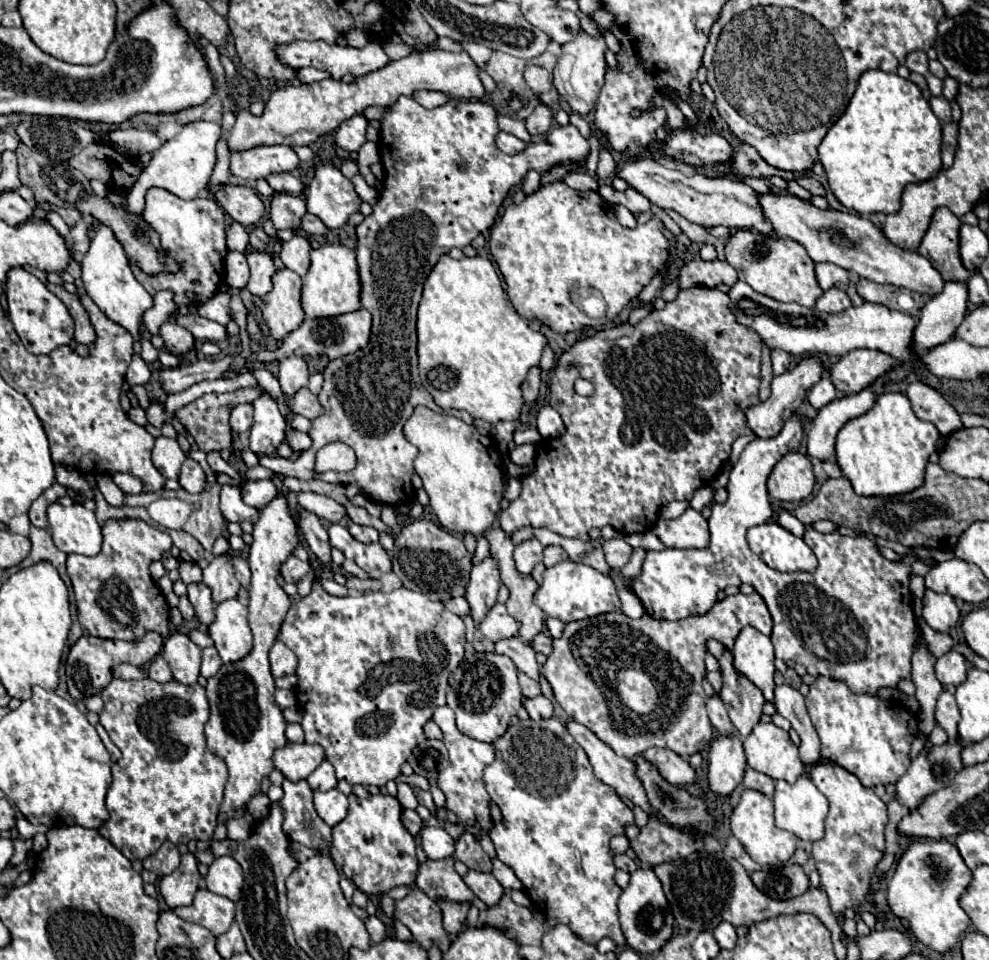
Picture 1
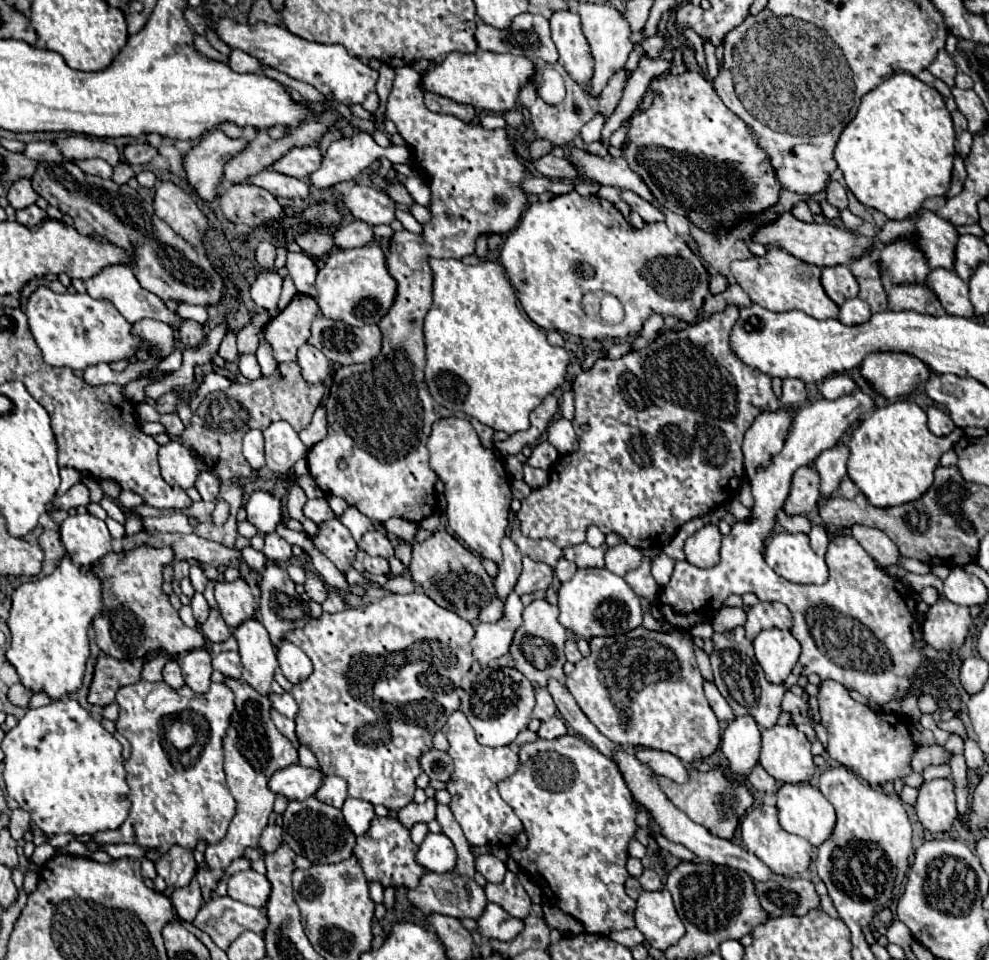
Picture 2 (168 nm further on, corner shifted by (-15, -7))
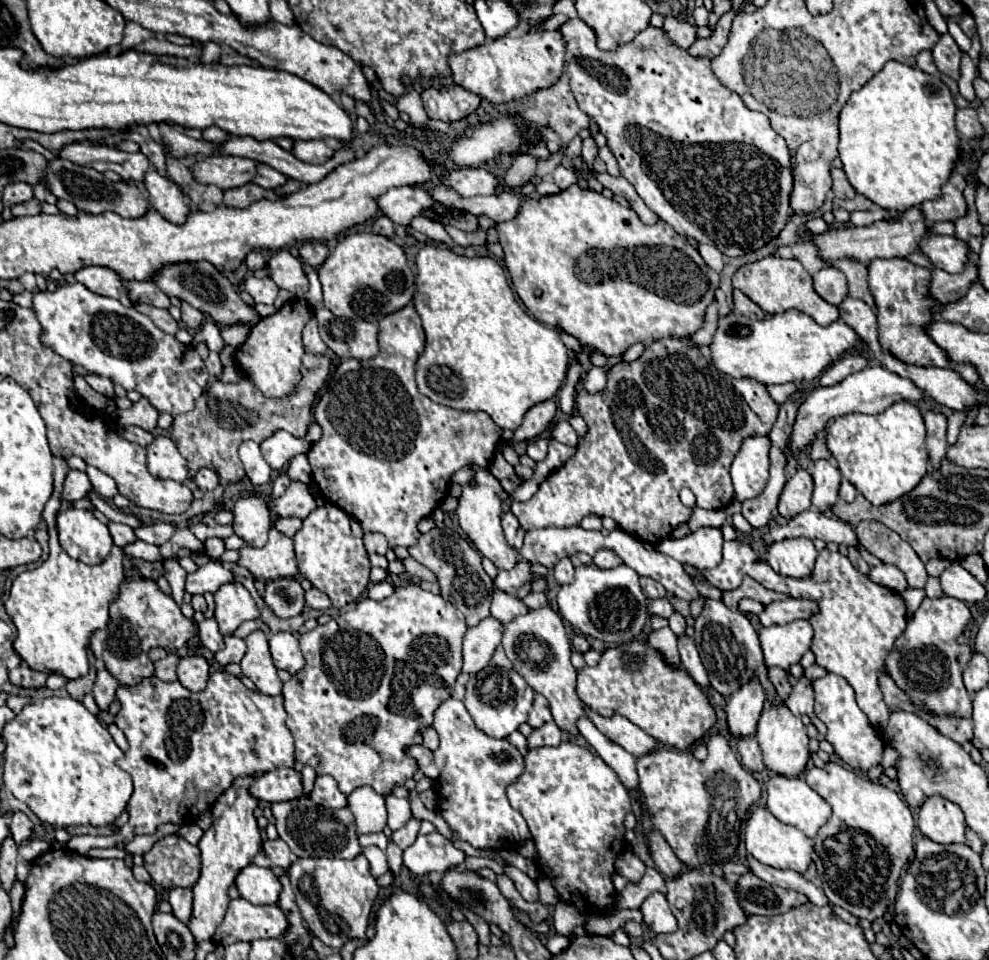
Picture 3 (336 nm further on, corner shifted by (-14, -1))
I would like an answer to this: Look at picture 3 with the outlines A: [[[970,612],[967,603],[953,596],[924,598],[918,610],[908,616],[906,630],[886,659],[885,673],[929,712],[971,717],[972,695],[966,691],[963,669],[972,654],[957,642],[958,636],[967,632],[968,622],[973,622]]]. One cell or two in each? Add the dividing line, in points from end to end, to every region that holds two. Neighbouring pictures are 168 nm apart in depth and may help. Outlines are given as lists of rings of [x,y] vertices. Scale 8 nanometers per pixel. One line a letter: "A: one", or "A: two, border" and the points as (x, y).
A: one

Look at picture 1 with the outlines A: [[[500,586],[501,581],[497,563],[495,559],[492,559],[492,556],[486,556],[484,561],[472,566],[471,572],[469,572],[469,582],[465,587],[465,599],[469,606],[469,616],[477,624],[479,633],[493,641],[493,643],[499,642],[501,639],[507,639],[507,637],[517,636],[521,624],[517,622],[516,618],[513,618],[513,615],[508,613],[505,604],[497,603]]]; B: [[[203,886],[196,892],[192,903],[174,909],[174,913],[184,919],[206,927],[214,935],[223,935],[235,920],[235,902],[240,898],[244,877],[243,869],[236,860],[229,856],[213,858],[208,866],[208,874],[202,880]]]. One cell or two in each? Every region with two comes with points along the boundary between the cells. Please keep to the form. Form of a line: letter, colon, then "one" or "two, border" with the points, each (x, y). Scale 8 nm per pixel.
A: two, border (496, 601), (487, 613), (478, 624)
B: two, border (202, 886), (218, 894), (234, 902)

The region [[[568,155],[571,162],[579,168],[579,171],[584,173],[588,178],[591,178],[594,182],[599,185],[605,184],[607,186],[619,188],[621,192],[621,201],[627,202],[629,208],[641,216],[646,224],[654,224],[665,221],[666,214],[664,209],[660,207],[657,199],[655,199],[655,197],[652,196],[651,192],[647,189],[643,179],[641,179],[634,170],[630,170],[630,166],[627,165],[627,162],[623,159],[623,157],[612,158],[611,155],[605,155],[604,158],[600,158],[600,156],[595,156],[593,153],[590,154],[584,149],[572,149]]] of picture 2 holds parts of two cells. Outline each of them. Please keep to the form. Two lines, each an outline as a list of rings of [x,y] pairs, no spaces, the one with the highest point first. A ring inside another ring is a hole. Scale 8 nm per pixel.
[[[572,149],[568,155],[581,173],[599,185],[605,184],[619,188],[619,190],[630,190],[640,198],[653,203],[654,206],[660,207],[657,199],[647,189],[643,179],[634,170],[630,170],[630,166],[627,165],[623,157],[612,158],[611,155],[605,155],[604,158],[600,158],[600,156],[590,154],[584,149]]]
[[[620,190],[621,201],[627,202],[629,208],[636,212],[646,222],[654,224],[665,221],[665,211],[661,207],[654,206],[653,203],[640,198],[639,195],[632,193],[630,190]]]

